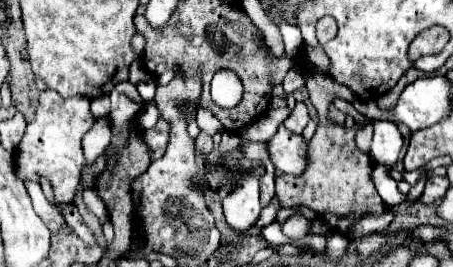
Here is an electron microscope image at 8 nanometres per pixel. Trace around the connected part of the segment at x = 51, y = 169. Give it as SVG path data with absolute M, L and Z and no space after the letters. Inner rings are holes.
M51 89L43 91L39 95L39 109L35 111L35 119L27 125L27 131L17 149L17 175L21 179L35 181L39 181L39 177L47 177L53 183L57 201L71 201L73 191L79 185L79 174L83 165L81 137L91 129L91 125L93 115L89 109L89 99L63 99Z

